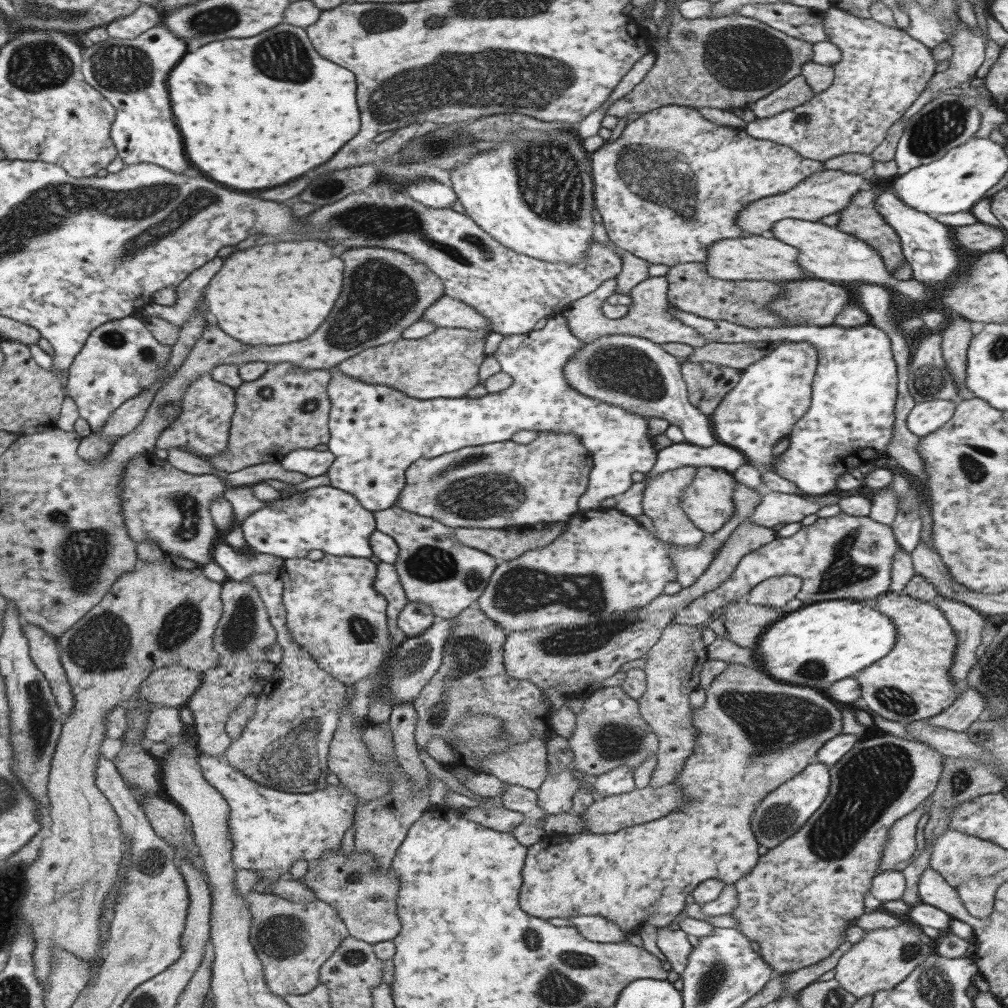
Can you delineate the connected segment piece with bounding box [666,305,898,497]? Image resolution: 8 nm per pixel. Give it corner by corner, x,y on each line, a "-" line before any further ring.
667,305
669,315
678,319
683,325
693,328
699,335
705,338
705,342
757,342
787,340
791,342
809,342
816,350
816,369
811,383
811,402
805,414
799,418
789,433
788,446
772,461
773,471
777,476
792,482
804,495
821,497
833,488
841,474
849,472
851,468
858,468
863,464
869,464
873,458
885,454
887,444
891,444
893,438
893,420
895,420
894,406
896,402
896,386
898,378
896,364
890,349
890,340
885,331
879,330
873,325
859,325
843,328
837,325
789,325
785,327
759,327
747,328
739,326
727,320
707,320
699,318
691,312
675,309

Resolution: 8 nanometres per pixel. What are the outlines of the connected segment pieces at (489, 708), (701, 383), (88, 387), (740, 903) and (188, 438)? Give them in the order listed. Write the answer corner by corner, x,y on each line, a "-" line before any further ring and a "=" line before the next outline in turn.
475,605
461,611
453,620
456,620
456,626
445,640
439,668
411,702
416,712
413,741
417,752
425,750
431,737
439,736
449,744
455,739
449,731
465,713
483,713
501,719
505,737
509,735
511,744
513,741
515,744
525,742
530,736
541,737
545,731
552,730
541,690
531,682
509,677
505,672
502,663
505,632
=
682,359
680,375
685,383
689,403
709,416
721,398
737,384
740,371
711,362
=
129,315
108,320
92,329
69,364
66,396
73,400
78,416
87,421
91,432
97,432
120,404
157,380
169,356
171,346
158,343
145,329
141,318
=
886,734
858,740
851,750
829,766
829,792
821,806
799,830
776,847
767,849
749,873
732,884
737,894
737,905
730,914
735,920
735,930
759,946
758,954
773,975
785,975
813,965
844,942
841,932
867,911
863,898
881,862
881,850
889,828
930,796
941,775
942,764
943,757
935,749
913,744
905,738
=
209,374
193,379
181,397
181,414
175,421
161,430
155,439
154,448
159,450
181,450
198,457
210,457
227,447
230,418
234,411
234,392
230,386
213,380

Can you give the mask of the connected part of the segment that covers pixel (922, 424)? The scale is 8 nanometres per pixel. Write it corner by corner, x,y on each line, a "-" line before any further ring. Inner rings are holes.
935,399
914,403
905,420
907,430
921,437
932,433
953,416
956,400

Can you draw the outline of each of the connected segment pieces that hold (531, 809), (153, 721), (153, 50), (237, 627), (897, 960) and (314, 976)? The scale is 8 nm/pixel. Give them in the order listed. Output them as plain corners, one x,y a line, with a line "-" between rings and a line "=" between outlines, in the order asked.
503,784
499,802
506,809
520,812
528,822
541,826
541,820
548,814
537,805
538,793
522,786
=
155,706
147,714
143,736
151,742
164,742
169,736
181,734
183,725
176,707
=
158,24
154,28
142,32
136,38
120,40
119,38
105,38
102,42
81,47
81,75
86,84
101,93
106,101
115,109
109,137
116,149
116,157
125,165
149,163
161,166
173,173
187,168
183,158
181,140
177,128
173,124
169,98
167,98
167,74
177,64
177,60
185,54
185,44
174,38
164,26
=
224,581
220,588
220,599
222,604
221,619
217,622
213,630
213,650
217,653
217,666
209,668
201,673
201,683
197,690
189,696
185,702
194,720
195,734
197,734
197,748
201,753
209,756
223,756
227,745
231,739
225,732
225,721
229,713
233,712
235,705
251,694
255,680
260,679
255,674
256,666
260,661
265,661
265,651
269,650
269,645
276,642
275,630
268,622
268,614
261,601
259,593
251,583
243,581
=
898,924
893,928
865,930
863,938
852,944
851,948
840,956
835,970
834,980
856,1000
876,994
880,990
895,989
911,971
927,956
933,954
931,946
923,944
913,927
=
251,891
245,897
251,914
251,925
249,925
249,942
262,965
262,978
268,990
279,997
309,993
318,985
318,971
322,963
331,956
331,953
339,946
343,938
347,938
346,926
337,916
337,911
331,905
313,899
297,903
285,900
273,893
257,893

